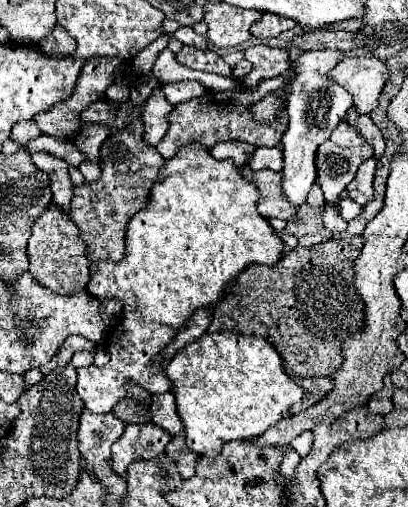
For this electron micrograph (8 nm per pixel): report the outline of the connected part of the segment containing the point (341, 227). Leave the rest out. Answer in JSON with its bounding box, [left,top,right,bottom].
[324,206,348,234]

